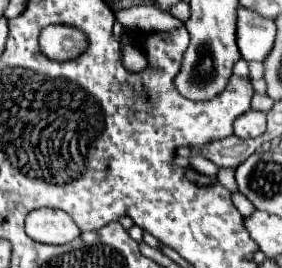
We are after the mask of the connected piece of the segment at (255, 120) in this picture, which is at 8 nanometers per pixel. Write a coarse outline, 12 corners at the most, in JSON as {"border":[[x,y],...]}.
{"border":[[250,109],[234,121],[240,139],[266,131],[266,113]]}

